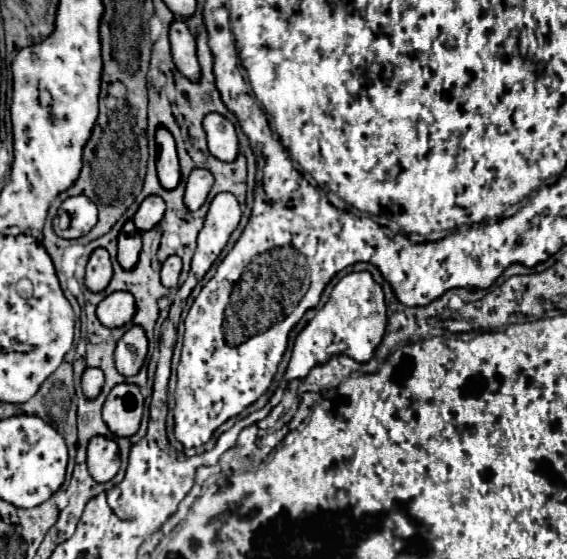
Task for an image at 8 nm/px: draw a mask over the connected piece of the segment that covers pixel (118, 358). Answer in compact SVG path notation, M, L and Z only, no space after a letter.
M133 324L117 342L115 348L115 364L119 374L133 376L139 372L139 368L145 362L147 354L147 336L141 326Z

